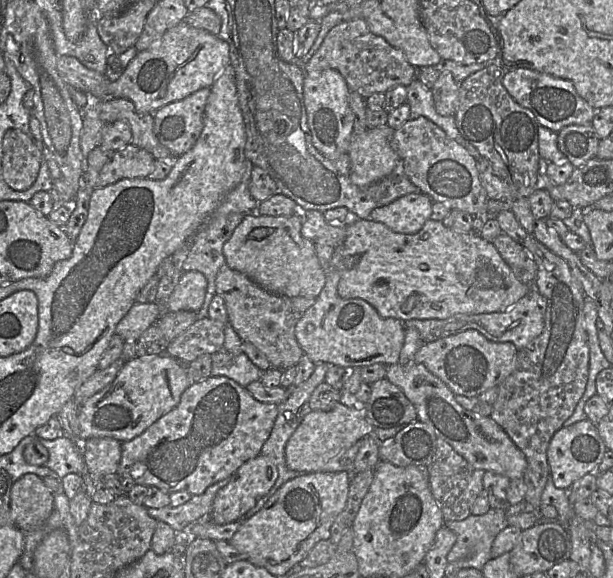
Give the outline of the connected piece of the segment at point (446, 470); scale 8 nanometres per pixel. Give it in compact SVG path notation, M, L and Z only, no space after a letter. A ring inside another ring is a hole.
M437 439L436 451L427 466L433 497L439 505L445 521L461 521L471 515L473 504L484 489L484 470L477 469L459 455L443 439Z

